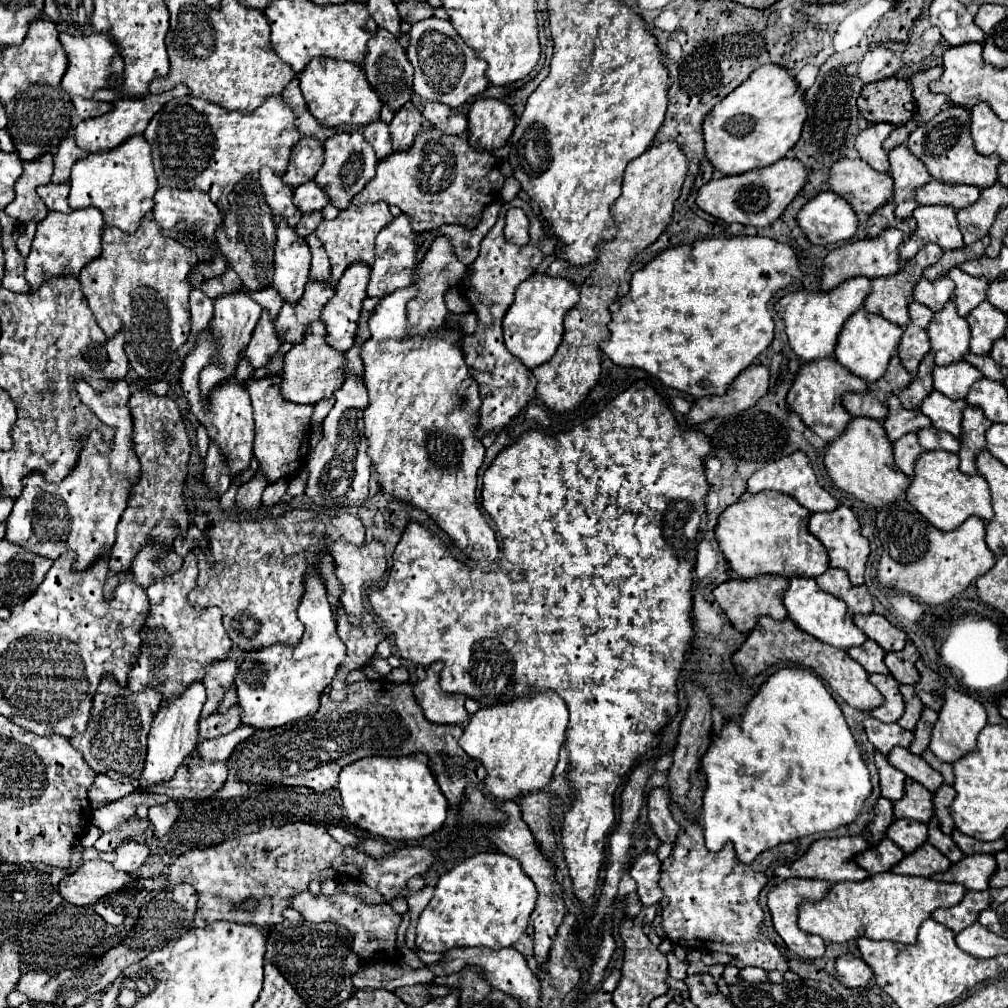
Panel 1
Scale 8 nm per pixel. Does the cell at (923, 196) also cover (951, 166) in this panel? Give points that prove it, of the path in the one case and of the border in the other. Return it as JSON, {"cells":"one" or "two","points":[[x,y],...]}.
{"cells":"two","points":[[932,178],[935,178],[936,180],[942,182],[949,182],[950,184],[971,184],[974,186],[978,186],[978,188],[981,189]]}

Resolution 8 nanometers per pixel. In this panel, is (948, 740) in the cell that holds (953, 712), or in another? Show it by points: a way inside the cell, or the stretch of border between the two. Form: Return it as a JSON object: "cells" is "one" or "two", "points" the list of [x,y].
{"cells":"one","points":[[949,724]]}

